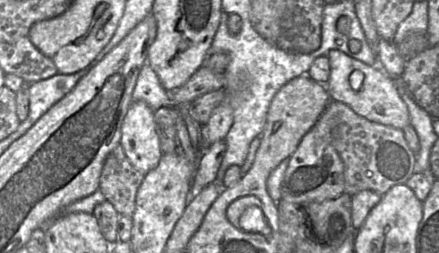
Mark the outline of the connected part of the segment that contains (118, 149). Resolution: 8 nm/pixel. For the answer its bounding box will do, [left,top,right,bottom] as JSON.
[99,144,144,217]

